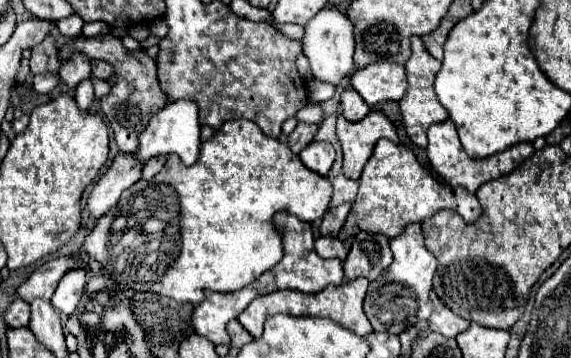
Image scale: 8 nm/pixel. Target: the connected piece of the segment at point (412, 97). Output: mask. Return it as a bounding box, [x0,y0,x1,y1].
[399,37,447,147]

